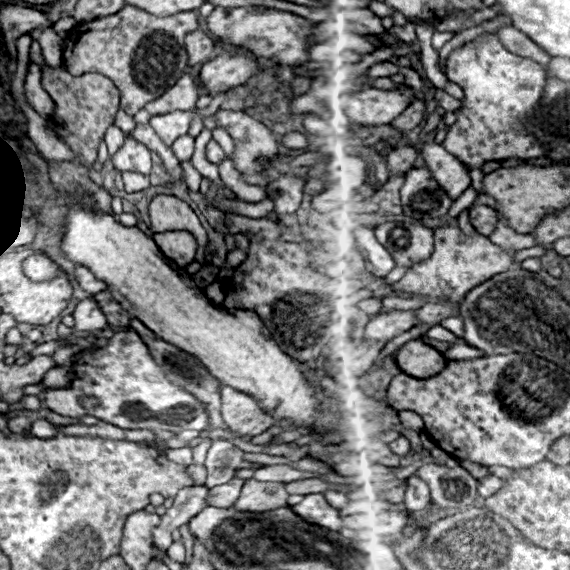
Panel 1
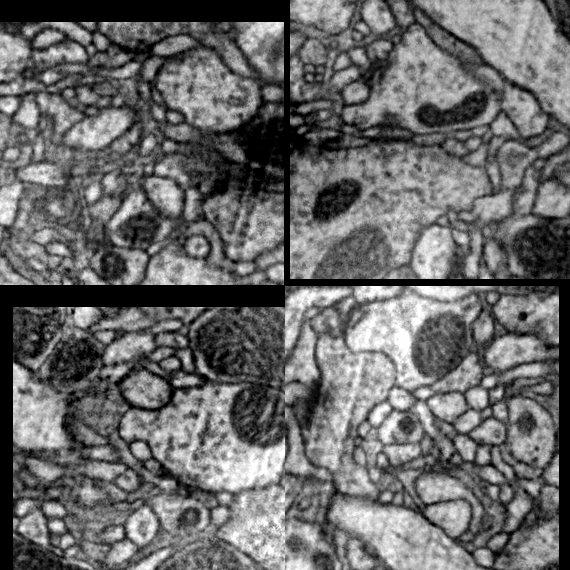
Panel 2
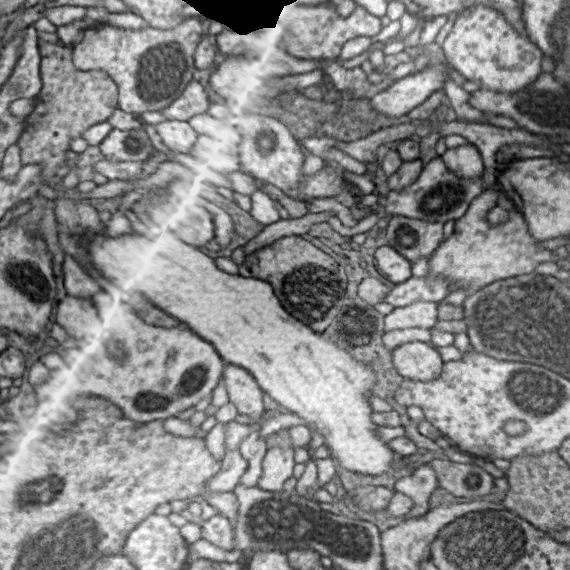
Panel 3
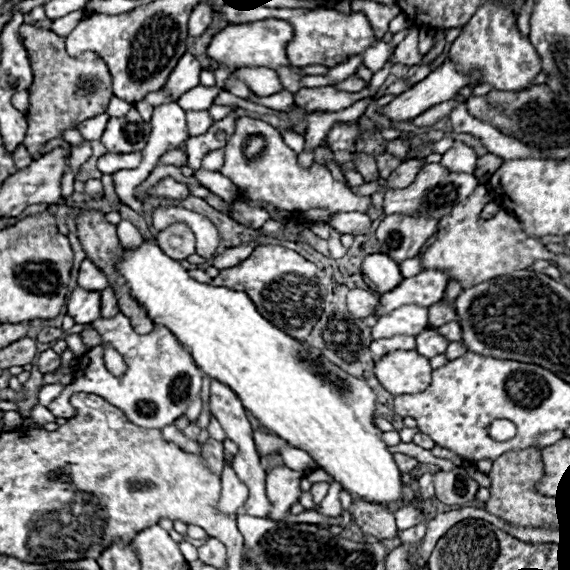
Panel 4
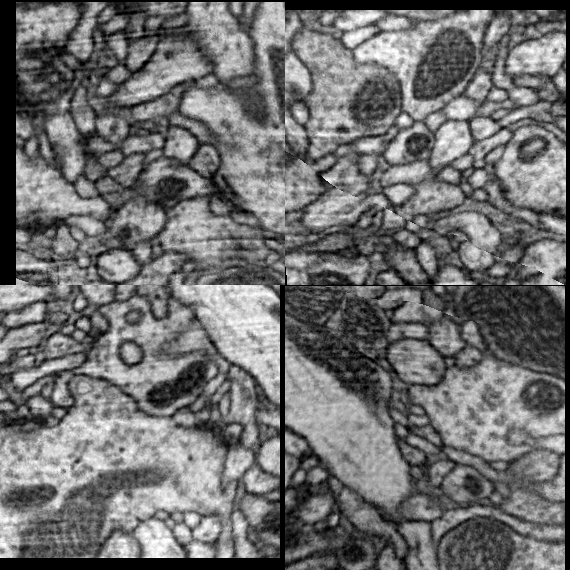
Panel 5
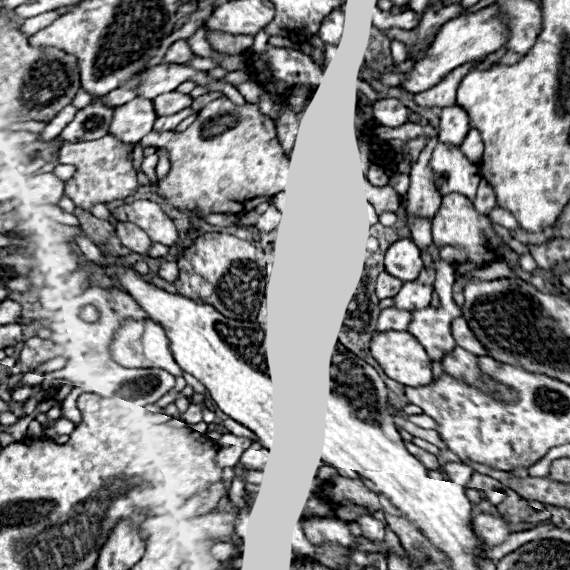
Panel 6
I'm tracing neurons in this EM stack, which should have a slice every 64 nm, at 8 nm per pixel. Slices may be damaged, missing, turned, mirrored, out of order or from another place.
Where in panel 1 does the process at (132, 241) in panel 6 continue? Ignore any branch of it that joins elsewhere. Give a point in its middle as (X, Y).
(182, 247)

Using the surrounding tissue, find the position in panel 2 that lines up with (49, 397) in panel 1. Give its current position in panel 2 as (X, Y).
(349, 112)

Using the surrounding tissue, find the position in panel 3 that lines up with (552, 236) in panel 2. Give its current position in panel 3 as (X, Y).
(270, 511)

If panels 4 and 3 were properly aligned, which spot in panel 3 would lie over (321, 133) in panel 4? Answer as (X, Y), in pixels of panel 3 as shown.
(328, 126)

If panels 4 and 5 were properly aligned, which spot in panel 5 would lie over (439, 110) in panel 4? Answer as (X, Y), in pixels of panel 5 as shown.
(153, 104)

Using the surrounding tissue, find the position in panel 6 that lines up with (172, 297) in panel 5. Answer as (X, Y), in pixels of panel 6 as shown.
(123, 301)

